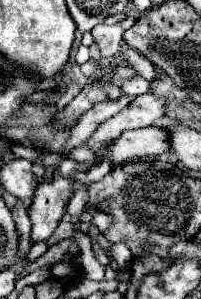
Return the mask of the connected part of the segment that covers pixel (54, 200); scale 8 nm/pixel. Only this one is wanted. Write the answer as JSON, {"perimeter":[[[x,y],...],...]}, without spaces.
{"perimeter":[[[56,174],[52,182],[40,182],[36,188],[36,196],[32,206],[28,208],[28,216],[32,220],[30,240],[40,242],[48,240],[48,236],[56,230],[60,218],[64,216],[64,206],[74,190],[74,182]]]}

